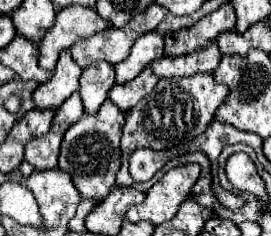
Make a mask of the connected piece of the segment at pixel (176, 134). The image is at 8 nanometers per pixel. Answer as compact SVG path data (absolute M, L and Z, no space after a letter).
M198 74L192 78L162 78L158 80L156 88L144 96L130 112L126 112L126 126L122 132L122 166L116 176L118 186L136 186L128 172L128 158L138 148L152 148L152 150L166 150L166 146L184 144L196 136L200 136L218 106L226 100L228 86L218 84L212 74Z

